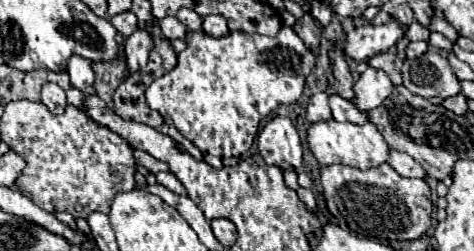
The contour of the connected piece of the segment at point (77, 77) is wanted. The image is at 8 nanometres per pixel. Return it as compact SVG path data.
M73 55L69 59L67 73L69 73L71 87L81 89L81 91L87 91L93 85L93 81L95 81L95 73L91 69L91 61L89 59L83 59L79 55Z

